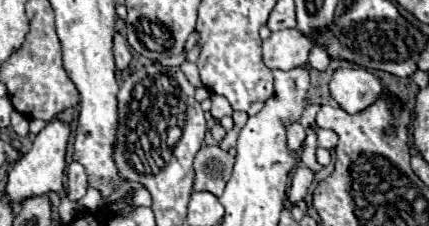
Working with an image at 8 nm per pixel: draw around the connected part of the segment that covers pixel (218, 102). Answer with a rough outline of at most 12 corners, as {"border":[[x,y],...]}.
{"border":[[211,94],[211,116],[221,120],[223,114],[233,114],[225,96]]}

